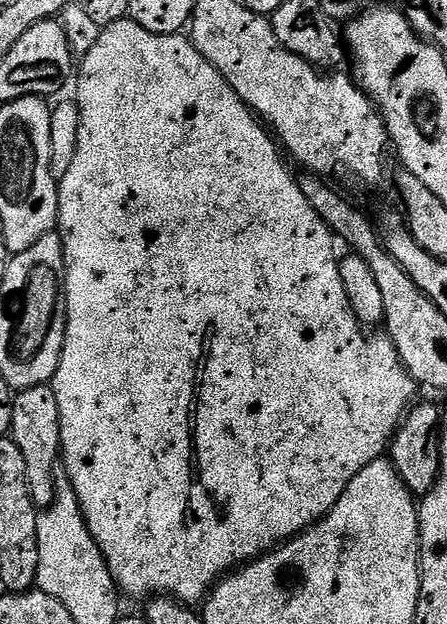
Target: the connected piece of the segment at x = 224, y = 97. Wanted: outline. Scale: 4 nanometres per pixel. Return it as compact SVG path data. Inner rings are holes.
M126 17L126 18L124 18L124 19L121 19L121 20L117 20L117 21L115 21L115 22L114 22L114 23L113 23L113 24L109 24L109 25L107 25L107 26L106 26L106 27L102 27L102 28L101 28L101 32L100 32L100 33L99 33L99 35L98 35L98 41L97 41L97 42L95 42L95 45L93 45L93 46L91 46L91 49L90 49L90 51L89 51L89 52L87 52L87 54L86 54L86 55L83 55L83 56L80 56L80 59L79 59L79 66L78 66L78 67L77 67L77 68L76 68L76 71L75 71L75 83L76 83L76 79L77 79L77 96L75 96L75 102L76 102L76 104L77 104L77 108L78 108L78 109L79 109L79 145L78 145L78 146L77 146L77 148L76 148L76 149L75 149L75 158L74 158L74 159L72 159L72 160L71 160L71 169L67 169L67 173L66 173L66 174L65 174L65 175L64 175L64 177L63 177L63 178L61 178L61 180L59 180L59 186L58 186L58 188L57 188L57 196L58 196L58 197L59 197L59 213L58 213L58 214L57 214L57 222L58 222L58 224L59 224L59 234L60 234L60 236L61 236L61 240L62 240L62 241L63 241L63 249L64 249L64 250L65 250L65 277L64 277L64 280L63 280L63 306L64 306L64 308L65 308L65 340L64 340L64 341L63 341L63 353L62 353L62 354L61 354L61 356L60 356L60 357L59 357L59 369L55 369L55 373L54 373L54 374L53 374L53 377L52 377L52 380L51 380L51 386L52 386L52 389L53 389L53 392L54 392L54 393L55 393L55 401L59 401L59 425L60 425L60 426L61 426L61 458L60 458L60 462L62 462L62 463L64 463L64 464L65 464L65 467L66 467L66 469L67 469L67 473L69 473L69 474L70 474L70 479L71 479L71 483L72 483L72 484L73 484L73 486L74 486L74 491L75 491L75 495L76 495L76 497L78 497L78 501L79 501L79 505L80 505L80 506L81 506L81 509L82 509L82 515L83 515L83 517L84 517L84 518L85 518L85 519L86 519L86 525L87 525L87 529L89 529L89 530L90 530L90 533L91 533L91 537L93 537L93 538L94 538L94 541L96 541L96 542L97 542L97 543L98 543L98 547L99 547L99 549L100 549L100 550L101 550L101 551L102 551L102 555L103 555L103 557L104 557L104 558L105 558L105 559L106 559L106 563L107 563L107 569L109 569L109 570L110 570L110 573L111 573L111 577L112 577L112 578L113 578L113 579L114 579L114 581L115 581L115 583L116 583L116 584L117 584L117 586L118 586L118 588L120 588L120 590L121 590L121 591L122 591L122 592L124 592L124 594L125 594L125 595L126 595L126 593L127 593L127 594L129 594L129 595L145 595L145 596L144 596L144 597L168 597L168 598L171 598L171 599L175 599L175 600L177 600L177 602L178 602L178 603L183 603L183 604L186 604L186 605L197 605L197 604L200 604L200 603L201 603L201 602L202 602L202 600L204 600L204 599L205 599L205 598L206 598L206 596L208 596L208 594L209 594L209 592L210 592L210 591L212 591L212 590L213 590L213 588L214 588L214 586L215 586L215 584L216 584L216 583L217 583L217 582L218 582L218 580L220 580L220 579L221 579L221 578L222 578L222 577L224 577L224 576L226 576L226 575L228 575L228 574L230 574L230 572L232 572L232 571L233 571L233 570L234 570L234 569L236 569L236 568L238 568L238 567L240 567L240 566L242 566L242 565L244 565L244 564L247 564L247 563L252 563L252 562L253 562L253 560L254 560L254 559L257 559L257 558L258 558L258 557L259 557L259 556L261 556L261 555L263 555L263 554L265 554L265 552L266 552L266 551L272 551L272 550L273 550L273 548L274 548L274 547L279 547L279 546L281 546L281 544L283 544L283 543L287 543L287 542L289 542L289 540L290 540L290 539L293 539L293 538L295 538L295 536L297 536L297 535L300 535L300 534L301 534L301 532L303 532L303 531L305 531L305 530L307 530L307 529L308 529L308 528L309 528L309 527L312 527L312 526L313 526L313 524L315 524L315 523L318 523L318 521L319 521L319 520L321 520L321 518L322 518L322 517L323 517L323 516L325 516L325 515L326 515L326 514L327 514L327 513L328 513L328 512L329 512L329 511L330 511L330 510L331 510L331 509L332 509L332 508L333 508L333 507L334 507L334 506L335 506L335 504L336 504L336 503L337 503L337 502L338 502L338 501L339 501L339 497L343 497L343 493L344 493L344 492L345 492L345 490L346 490L346 489L347 489L347 485L348 485L348 484L349 484L349 482L350 482L350 481L351 481L351 480L352 480L352 479L354 479L354 477L356 477L356 476L357 476L357 474L359 474L359 472L360 472L360 471L362 471L362 470L363 470L363 469L367 469L367 465L371 465L371 461L375 461L375 460L376 460L376 459L379 459L379 458L382 458L382 456L384 456L384 455L385 455L385 454L386 454L386 451L387 451L387 448L388 448L388 447L389 447L389 446L390 446L390 444L392 444L392 442L393 442L393 436L394 436L394 435L396 435L396 434L397 434L397 429L398 429L398 427L400 427L400 426L401 426L401 420L402 420L402 419L404 419L404 418L405 418L405 416L406 416L406 414L407 414L407 412L408 412L408 411L409 411L409 410L410 410L410 408L412 408L412 407L413 407L413 406L414 406L414 403L415 403L415 400L413 400L413 398L415 398L415 397L416 397L416 395L417 395L417 391L418 391L418 392L419 392L419 385L418 385L418 384L417 384L417 382L416 382L416 381L415 381L415 380L414 380L414 379L413 379L413 378L411 378L411 377L410 377L410 375L409 375L409 370L408 370L408 369L407 369L407 368L406 368L406 367L404 367L404 365L402 365L402 364L401 364L401 358L400 358L400 357L399 357L399 353L398 353L398 352L397 352L397 350L396 350L396 349L395 349L395 345L394 345L394 344L393 344L393 342L392 342L392 341L391 341L391 340L389 340L389 336L388 336L388 334L385 334L385 333L369 333L369 334L367 334L367 331L366 331L366 328L364 328L364 327L362 327L362 325L361 325L361 323L360 323L360 322L359 322L359 321L358 321L358 320L357 320L357 318L356 318L356 317L355 317L355 313L354 313L354 312L353 312L353 310L352 310L352 309L351 309L351 301L347 301L347 289L343 289L343 277L339 277L339 254L338 254L338 255L337 255L337 247L338 247L338 244L337 244L337 243L336 243L336 242L335 242L335 236L334 236L334 233L333 233L333 230L331 230L331 229L330 229L330 227L328 227L328 226L327 226L327 225L326 225L326 223L325 223L325 222L324 222L324 221L323 221L323 217L319 217L319 213L315 213L315 209L311 209L311 205L310 205L310 204L309 204L309 202L307 202L307 197L303 197L303 189L302 189L302 188L301 188L301 185L300 185L300 182L298 182L298 180L297 180L297 179L296 179L296 178L295 178L295 175L294 175L294 179L293 179L293 175L292 175L292 173L291 173L291 172L289 172L289 171L288 171L288 169L287 169L287 168L285 168L285 163L286 163L286 160L285 160L285 159L284 159L284 158L283 158L283 155L282 155L282 152L281 152L281 151L280 151L280 150L279 150L279 147L278 147L278 144L277 144L277 143L276 143L276 142L275 142L275 139L274 139L274 136L273 136L273 135L272 135L272 134L270 134L270 132L269 132L269 131L268 131L268 130L265 130L265 129L264 129L264 128L263 128L263 124L262 124L262 122L261 122L261 120L260 120L260 119L258 119L258 118L257 118L257 116L256 116L256 115L254 115L254 114L253 114L253 112L252 112L252 111L250 111L250 109L249 109L249 107L248 107L248 106L247 106L247 105L246 105L246 104L245 104L245 103L244 103L244 101L243 101L243 100L242 100L242 99L241 99L241 98L240 98L240 97L238 97L238 95L237 95L237 94L236 94L236 93L235 93L235 89L231 89L231 85L227 85L227 81L226 81L226 80L225 80L225 79L224 79L224 78L223 78L223 76L222 76L222 75L221 75L221 74L219 74L219 72L217 72L217 70L215 70L215 69L214 69L214 67L213 67L213 66L211 66L211 65L210 65L210 64L209 64L209 63L208 63L208 61L207 61L207 60L206 60L206 59L204 59L204 57L203 57L203 56L202 56L202 55L201 55L201 54L200 54L200 53L199 53L199 49L198 49L198 48L197 48L197 46L195 46L195 45L194 45L194 43L193 43L193 41L192 41L192 38L189 38L189 37L186 37L186 36L185 36L185 35L184 35L184 34L180 34L180 35L156 35L156 34L155 34L155 33L147 33L147 29L143 29L143 25L139 25L139 24L138 24L138 23L137 23L137 22L135 22L135 21L134 21L134 19L131 19L131 18L128 18L128 17Z

